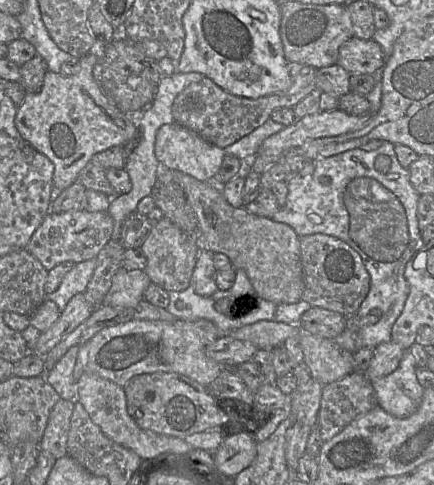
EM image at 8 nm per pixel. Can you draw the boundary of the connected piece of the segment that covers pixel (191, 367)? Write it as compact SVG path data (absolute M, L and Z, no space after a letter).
M198 319L173 322L157 320L130 320L99 331L88 341L88 354L85 372L98 375L124 388L130 378L140 374L154 372L174 372L191 378L207 387L225 368L206 355L206 347L218 339L218 330L209 320Z

